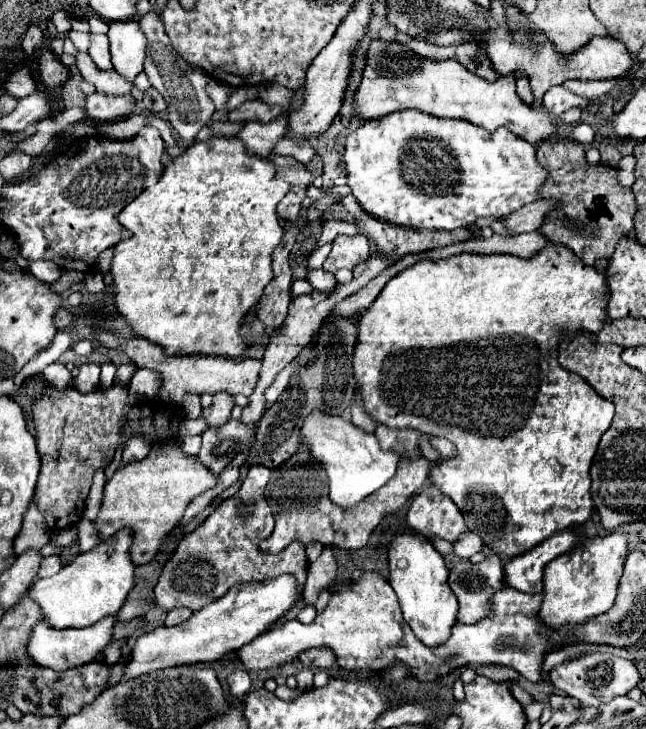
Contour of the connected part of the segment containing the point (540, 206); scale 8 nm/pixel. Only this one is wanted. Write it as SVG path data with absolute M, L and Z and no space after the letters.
M535 200L523 208L519 208L517 212L511 212L509 216L503 218L503 224L507 228L509 234L525 234L525 232L533 232L541 226L547 210L553 206L555 202L543 202L543 200Z

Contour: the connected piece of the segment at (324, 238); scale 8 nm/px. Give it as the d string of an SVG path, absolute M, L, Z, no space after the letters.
M329 220L323 224L323 232L319 236L319 240L315 242L313 248L325 244L325 242L333 242L339 234L359 234L357 226L353 222L343 222L343 220Z

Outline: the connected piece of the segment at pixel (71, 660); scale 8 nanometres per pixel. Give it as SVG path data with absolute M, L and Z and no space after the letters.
M41 620L31 630L31 636L25 646L25 654L39 668L49 668L55 672L67 672L71 668L79 668L79 666L95 660L95 656L101 654L103 648L109 644L111 634L113 634L113 622L115 620L99 620L99 624L95 624L95 628L83 628L79 632L75 632L75 630L51 632L51 628L47 628Z

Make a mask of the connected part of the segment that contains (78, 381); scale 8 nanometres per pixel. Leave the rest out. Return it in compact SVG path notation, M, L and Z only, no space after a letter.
M83 364L79 368L79 374L75 376L73 384L83 394L95 392L99 388L99 366L97 364Z

